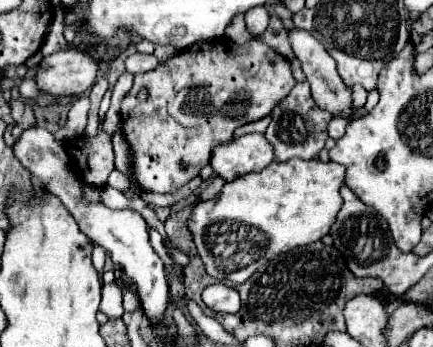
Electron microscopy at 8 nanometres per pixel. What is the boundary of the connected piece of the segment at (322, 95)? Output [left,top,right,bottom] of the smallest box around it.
[288,29,354,115]

